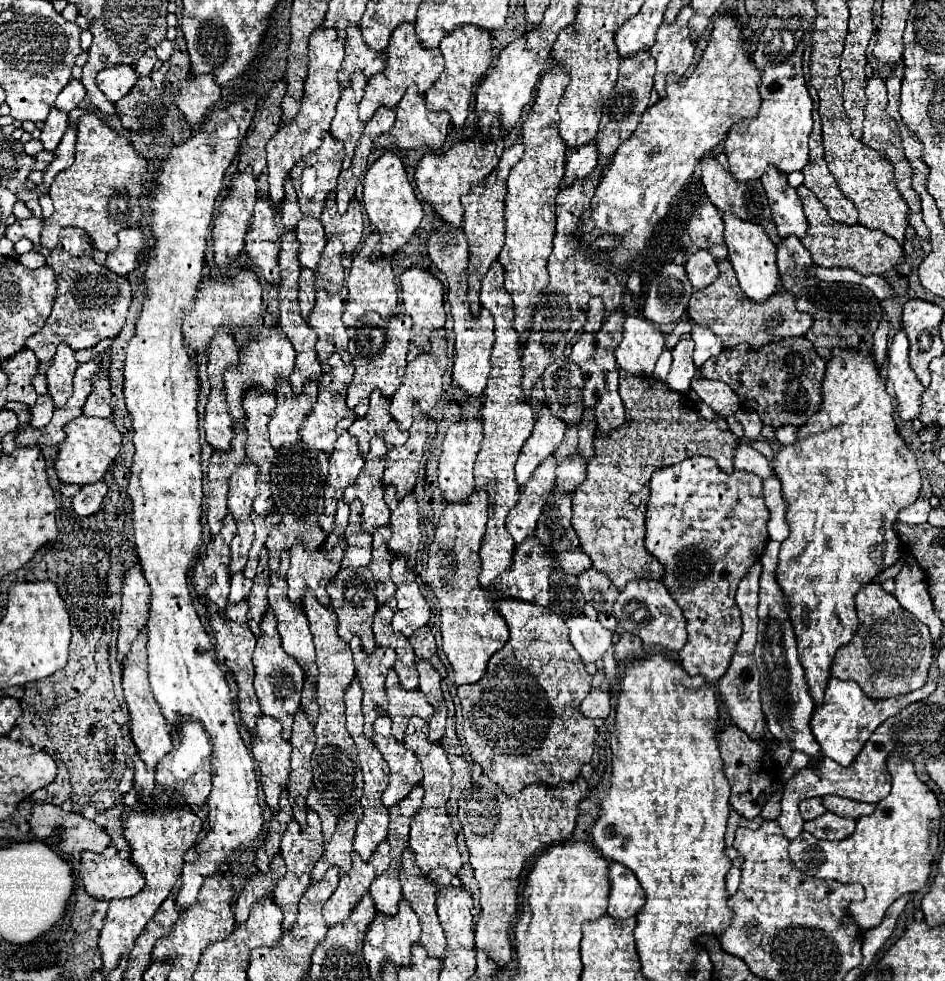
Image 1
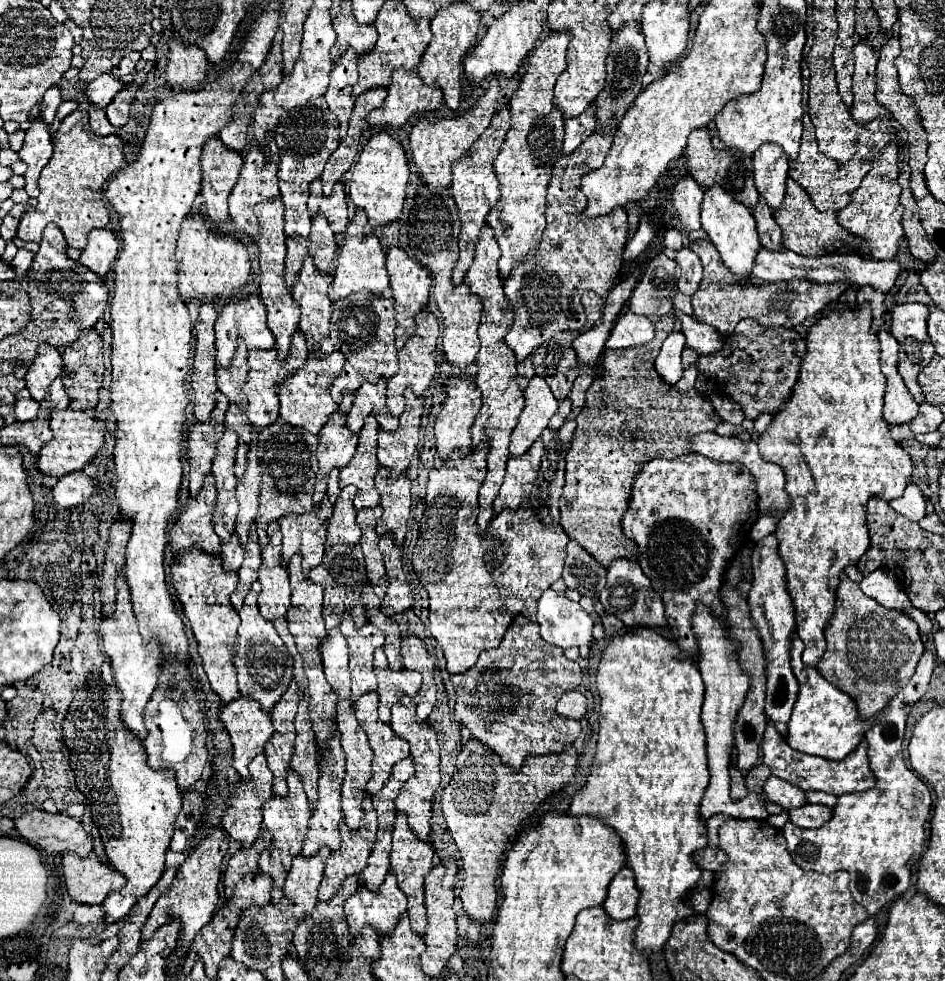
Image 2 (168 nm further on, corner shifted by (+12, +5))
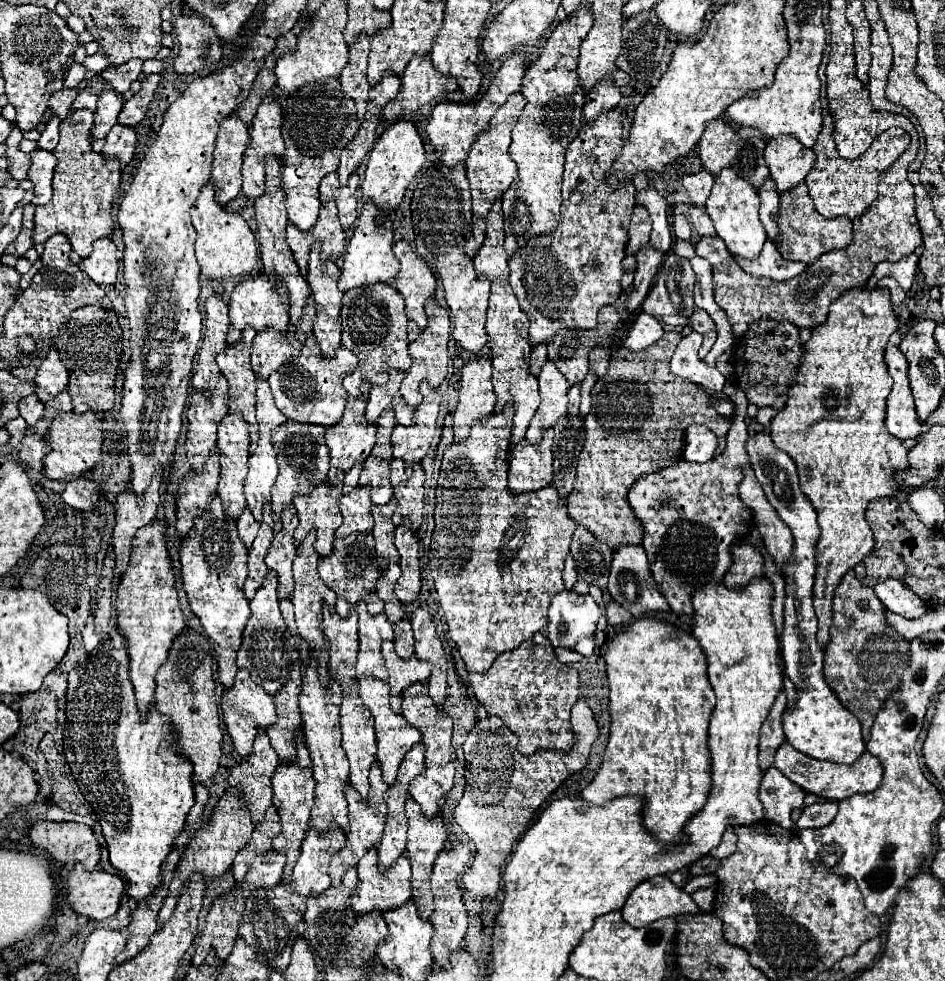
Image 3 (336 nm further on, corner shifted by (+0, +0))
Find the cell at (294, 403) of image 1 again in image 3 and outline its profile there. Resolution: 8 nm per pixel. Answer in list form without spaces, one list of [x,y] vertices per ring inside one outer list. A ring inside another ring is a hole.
[[[310,296],[296,332],[288,330],[282,336],[276,330],[268,328],[266,332],[256,334],[252,342],[252,370],[258,380],[268,380],[272,372],[276,372],[284,364],[290,364],[300,356],[304,340],[314,330],[314,320],[316,320],[316,308],[314,308],[314,298]]]

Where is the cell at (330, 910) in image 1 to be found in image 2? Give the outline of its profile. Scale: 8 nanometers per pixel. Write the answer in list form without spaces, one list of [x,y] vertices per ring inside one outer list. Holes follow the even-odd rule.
[[[370,795],[362,801],[362,809],[364,817],[358,831],[350,831],[342,821],[342,845],[326,859],[326,869],[318,893],[320,901],[328,901],[332,895],[336,895],[340,883],[348,875],[360,875],[360,871],[366,867],[368,855],[376,841],[376,811],[372,807]]]

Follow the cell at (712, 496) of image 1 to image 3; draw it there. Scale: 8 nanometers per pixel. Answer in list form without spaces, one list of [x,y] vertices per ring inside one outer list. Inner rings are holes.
[[[732,382],[726,384],[724,394],[736,404],[724,452],[706,464],[682,460],[680,464],[652,472],[640,478],[628,492],[628,502],[644,526],[642,546],[648,554],[658,590],[668,600],[670,608],[684,616],[694,616],[694,592],[702,590],[706,584],[720,584],[724,580],[726,570],[734,562],[730,548],[746,540],[754,528],[754,512],[742,502],[738,492],[744,470],[750,468],[750,458],[744,448],[748,440],[744,422],[748,400]]]

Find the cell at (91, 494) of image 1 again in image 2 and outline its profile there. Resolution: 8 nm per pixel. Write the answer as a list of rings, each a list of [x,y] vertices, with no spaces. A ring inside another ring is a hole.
[[[74,471],[62,477],[54,487],[52,495],[60,507],[74,507],[84,503],[92,495],[92,481],[82,471]]]

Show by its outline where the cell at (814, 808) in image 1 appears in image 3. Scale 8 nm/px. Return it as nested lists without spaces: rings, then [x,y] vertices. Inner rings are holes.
[[[770,766],[764,772],[762,784],[760,784],[760,800],[764,804],[766,820],[786,830],[794,828],[790,820],[790,812],[794,808],[804,808],[804,798],[806,798],[806,792],[798,788],[798,784],[786,780],[786,776],[778,772],[778,768]]]

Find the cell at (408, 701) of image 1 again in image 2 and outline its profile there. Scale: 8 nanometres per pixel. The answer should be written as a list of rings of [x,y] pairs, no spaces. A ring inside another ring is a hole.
[[[378,647],[378,651],[374,651],[374,673],[378,677],[378,695],[380,695],[380,719],[384,723],[390,723],[390,709],[392,705],[402,697],[402,695],[410,695],[414,697],[416,691],[420,689],[422,683],[422,675],[416,671],[390,671],[388,663],[386,663],[386,655],[384,651]]]

